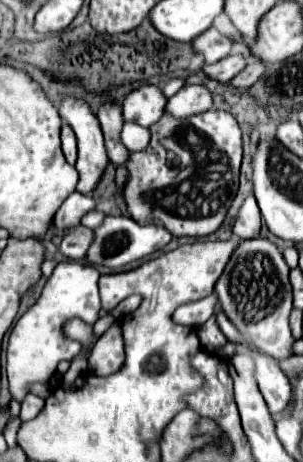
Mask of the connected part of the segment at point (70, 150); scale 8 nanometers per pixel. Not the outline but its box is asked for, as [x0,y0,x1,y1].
[61,123,77,165]

